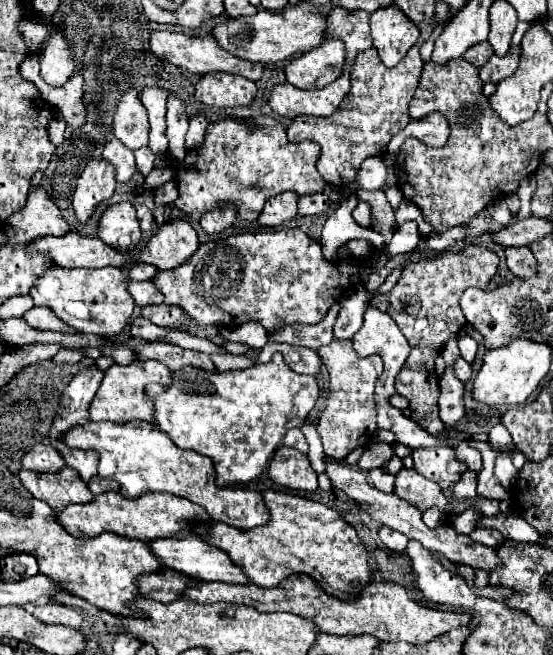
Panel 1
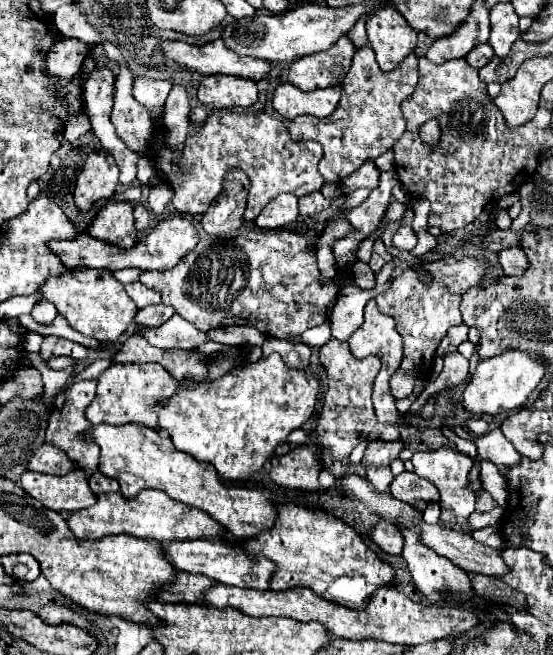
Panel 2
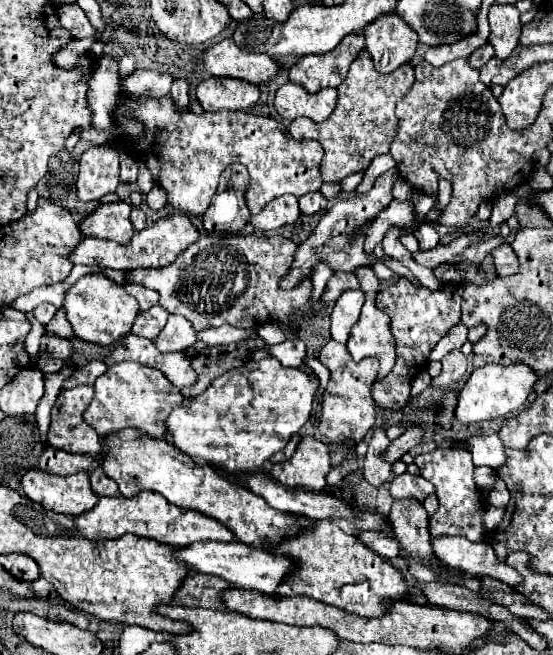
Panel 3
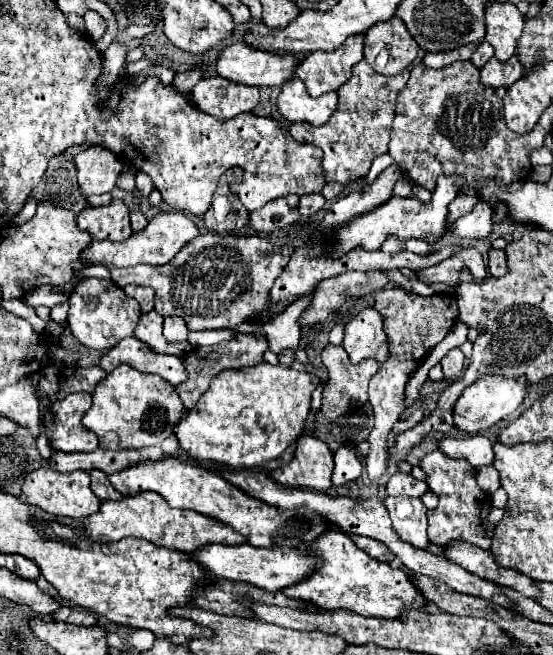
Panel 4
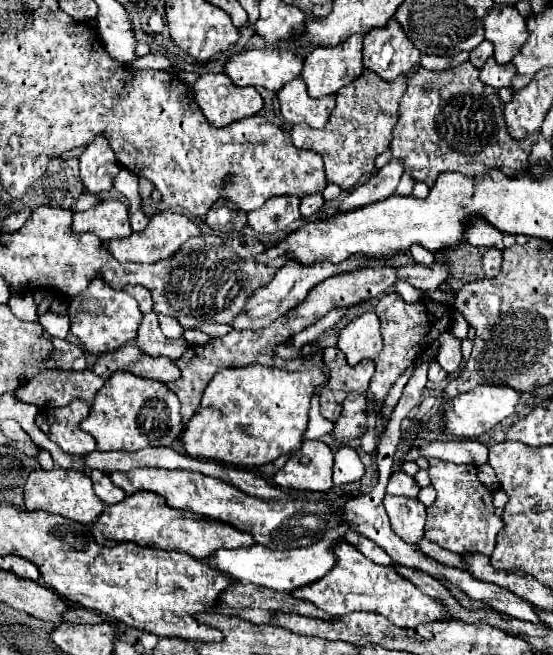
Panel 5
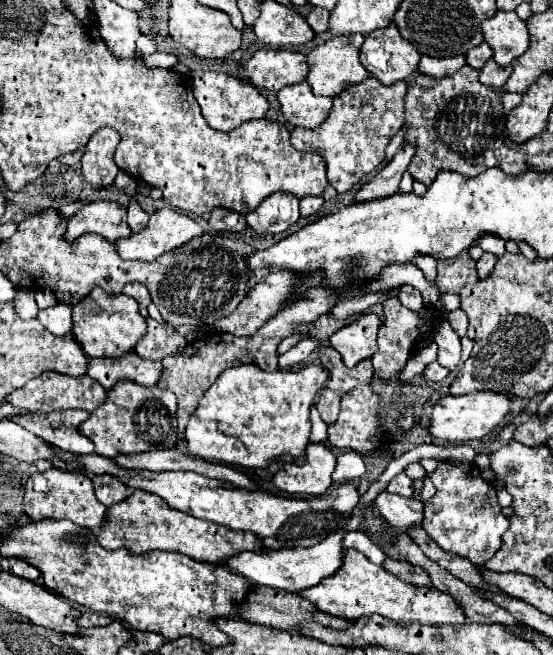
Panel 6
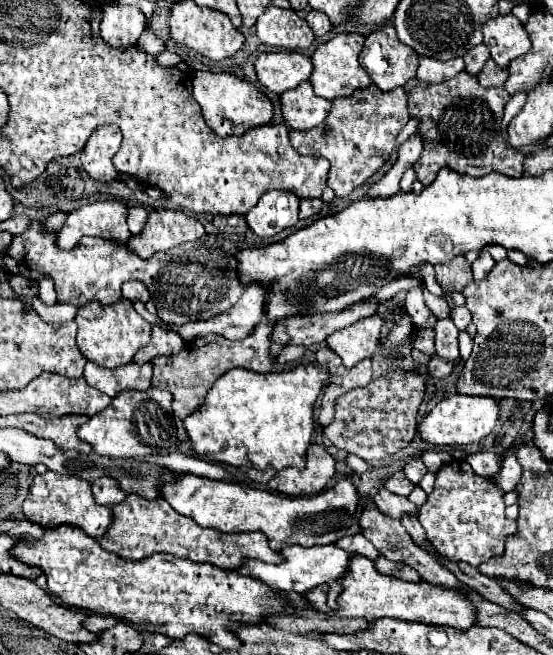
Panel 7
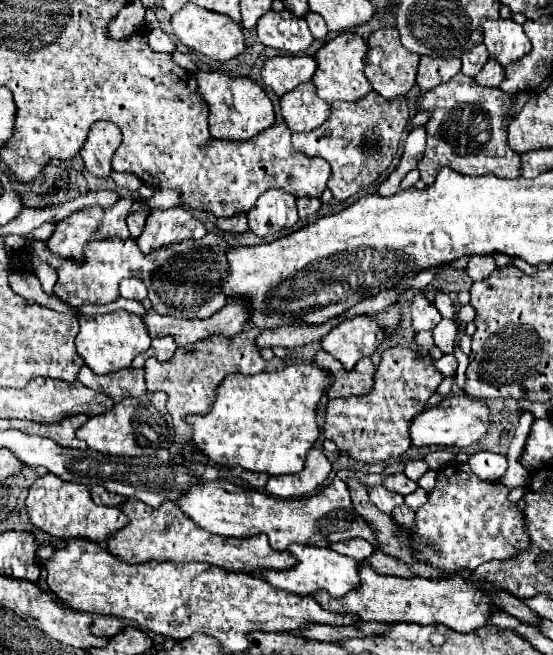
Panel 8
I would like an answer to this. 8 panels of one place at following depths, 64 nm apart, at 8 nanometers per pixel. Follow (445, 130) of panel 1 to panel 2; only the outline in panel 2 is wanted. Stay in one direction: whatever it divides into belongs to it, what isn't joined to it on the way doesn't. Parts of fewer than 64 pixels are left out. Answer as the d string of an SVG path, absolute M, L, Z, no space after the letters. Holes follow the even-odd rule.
M436 118L426 120L426 122L420 126L418 134L420 134L422 142L432 144L432 146L434 146L434 144L438 144L438 142L440 142L440 138L442 138L442 128L440 128L440 122L438 122Z

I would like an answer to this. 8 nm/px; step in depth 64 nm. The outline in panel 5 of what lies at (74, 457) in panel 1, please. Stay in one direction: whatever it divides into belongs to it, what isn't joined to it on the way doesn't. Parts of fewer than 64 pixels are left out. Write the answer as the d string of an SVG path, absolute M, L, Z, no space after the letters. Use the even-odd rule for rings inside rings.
M72 400L62 408L42 410L38 416L46 416L44 432L52 442L56 442L68 454L88 454L96 450L96 440L92 434L78 428L80 420L84 420L90 412L90 404L86 400Z

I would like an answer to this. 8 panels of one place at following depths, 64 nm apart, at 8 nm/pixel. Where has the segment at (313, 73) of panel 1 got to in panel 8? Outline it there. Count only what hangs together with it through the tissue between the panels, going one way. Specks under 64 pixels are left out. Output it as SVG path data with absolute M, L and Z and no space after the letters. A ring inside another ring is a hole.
M342 32L336 38L332 38L330 42L326 42L318 52L316 52L316 74L312 78L312 82L316 84L318 96L322 100L326 100L328 104L336 102L336 100L358 100L360 96L366 96L372 88L372 84L368 82L368 78L364 76L364 56L368 52L366 42L354 34L354 32Z

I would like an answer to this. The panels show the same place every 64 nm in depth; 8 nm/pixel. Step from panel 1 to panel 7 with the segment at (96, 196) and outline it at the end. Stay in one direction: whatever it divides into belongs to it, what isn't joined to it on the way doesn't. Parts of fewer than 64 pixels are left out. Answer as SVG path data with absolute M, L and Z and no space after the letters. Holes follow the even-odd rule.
M104 124L94 130L82 150L82 168L96 182L114 182L118 172L112 164L114 154L122 142L122 132L114 124Z

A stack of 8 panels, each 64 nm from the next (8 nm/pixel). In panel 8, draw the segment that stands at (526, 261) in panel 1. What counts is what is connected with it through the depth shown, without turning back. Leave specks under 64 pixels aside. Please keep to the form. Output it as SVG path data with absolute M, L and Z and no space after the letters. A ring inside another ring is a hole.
M490 254L488 256L472 256L466 266L466 272L472 280L484 280L494 268L496 268L496 262Z

